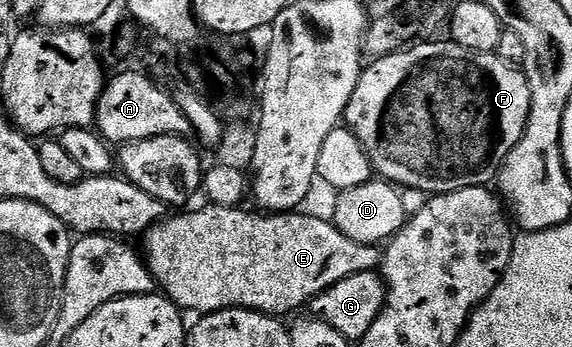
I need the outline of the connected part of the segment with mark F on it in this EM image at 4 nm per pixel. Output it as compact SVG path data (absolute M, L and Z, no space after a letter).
M451 40L423 42L365 65L344 113L347 129L368 153L373 171L393 184L421 189L429 196L471 186L488 186L524 135L532 107L528 77L517 63L502 60L495 52L474 52Z

